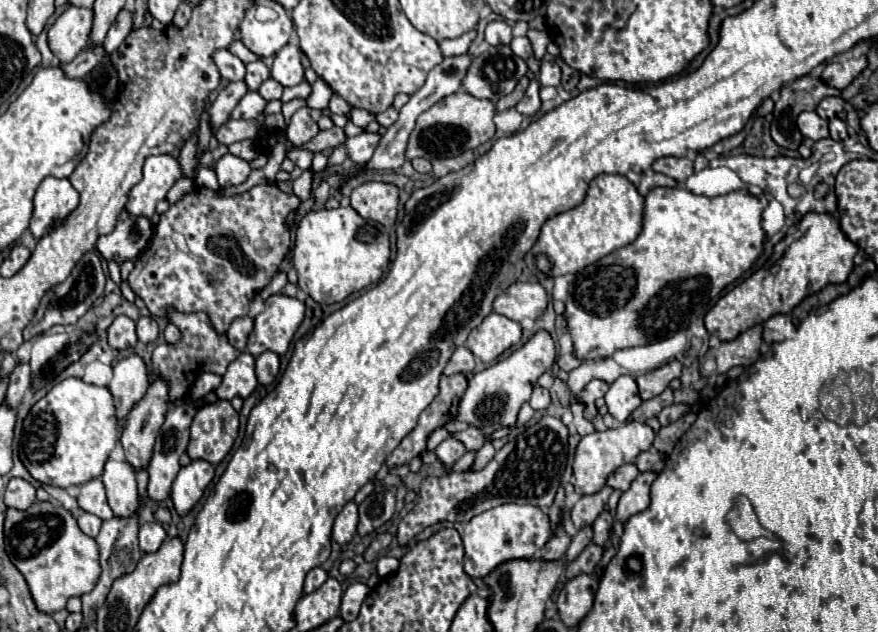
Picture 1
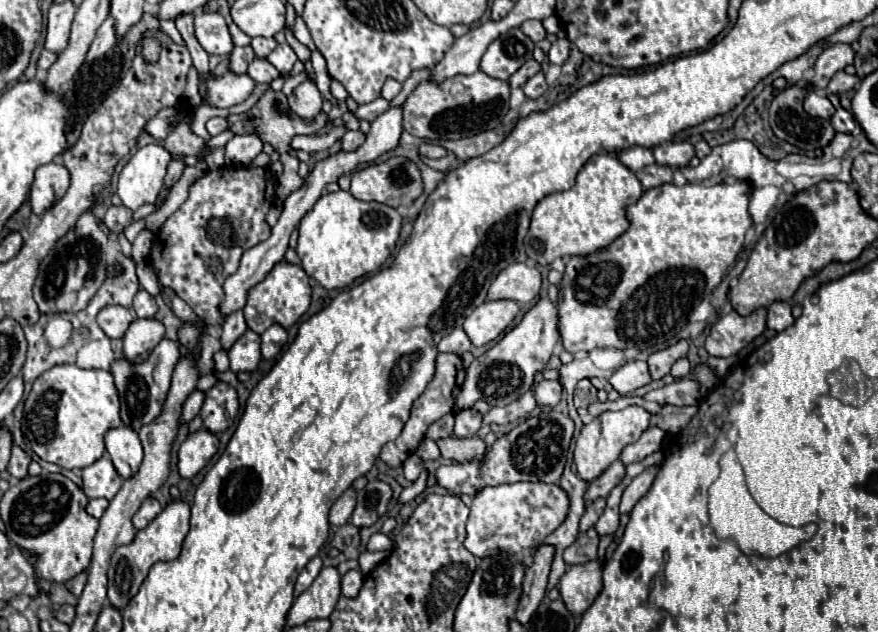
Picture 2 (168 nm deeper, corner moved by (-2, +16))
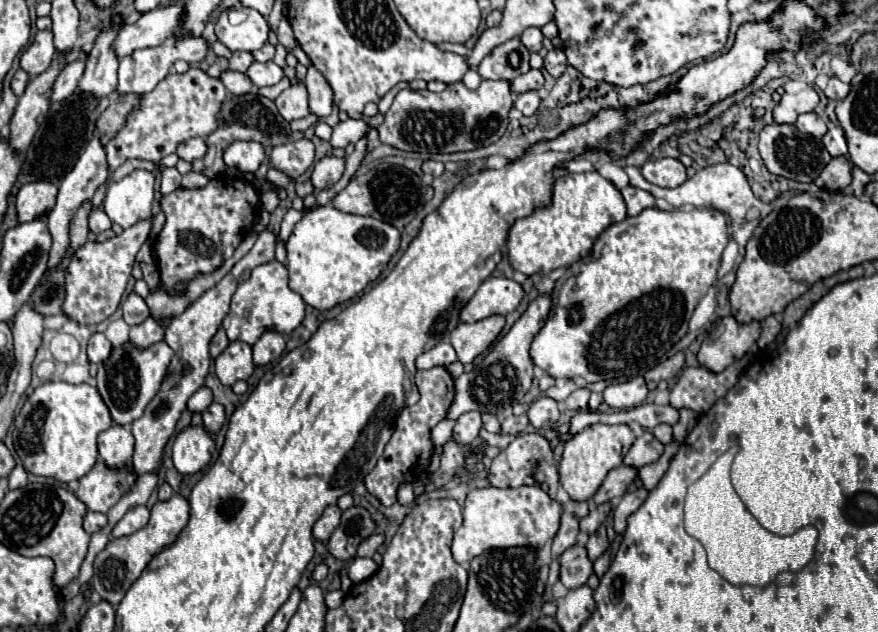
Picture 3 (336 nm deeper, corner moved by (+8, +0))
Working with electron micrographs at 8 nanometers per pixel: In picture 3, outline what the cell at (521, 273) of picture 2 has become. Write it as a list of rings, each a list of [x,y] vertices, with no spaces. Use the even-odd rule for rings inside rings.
[[[487,278],[469,304],[461,310],[463,322],[477,322],[493,314],[509,314],[517,310],[525,296],[525,290],[519,282],[511,278]]]

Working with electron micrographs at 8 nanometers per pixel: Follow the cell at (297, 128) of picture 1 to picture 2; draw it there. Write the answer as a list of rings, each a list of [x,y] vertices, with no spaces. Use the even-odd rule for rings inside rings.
[[[309,80],[299,84],[289,96],[289,108],[297,112],[301,118],[317,116],[317,112],[321,112],[321,102],[323,102],[321,92],[317,90],[315,82],[309,82]]]

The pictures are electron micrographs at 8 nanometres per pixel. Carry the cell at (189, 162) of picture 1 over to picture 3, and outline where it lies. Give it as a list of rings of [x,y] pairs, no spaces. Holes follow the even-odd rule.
[[[151,218],[139,220],[123,234],[109,238],[105,242],[87,242],[81,246],[67,268],[67,296],[63,302],[63,312],[67,318],[77,320],[79,324],[99,324],[109,318],[125,292],[131,268],[135,264],[135,254],[147,242],[151,230]]]

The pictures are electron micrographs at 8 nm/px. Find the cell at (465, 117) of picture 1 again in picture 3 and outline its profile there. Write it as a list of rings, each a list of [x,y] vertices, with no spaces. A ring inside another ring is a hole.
[[[483,80],[477,90],[467,90],[461,82],[447,84],[443,92],[429,90],[401,90],[379,130],[379,140],[399,150],[421,154],[449,154],[461,150],[475,150],[497,142],[507,128],[507,114],[513,106],[509,82]]]

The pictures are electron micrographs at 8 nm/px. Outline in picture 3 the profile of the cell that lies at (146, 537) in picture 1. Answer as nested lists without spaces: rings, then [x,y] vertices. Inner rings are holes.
[[[135,506],[131,510],[127,510],[127,514],[117,522],[117,526],[113,528],[113,538],[123,538],[123,536],[131,536],[135,534],[139,528],[147,526],[149,520],[149,510],[145,506]]]

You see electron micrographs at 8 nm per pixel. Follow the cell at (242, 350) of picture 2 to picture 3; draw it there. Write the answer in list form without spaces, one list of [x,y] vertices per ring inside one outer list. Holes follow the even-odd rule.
[[[231,342],[215,360],[215,374],[225,386],[233,386],[237,380],[247,380],[255,366],[251,360],[251,346],[243,342]]]

